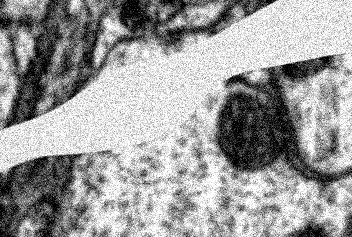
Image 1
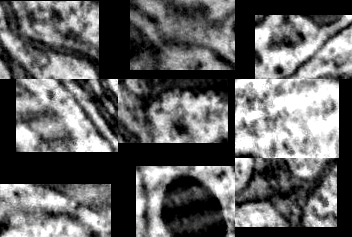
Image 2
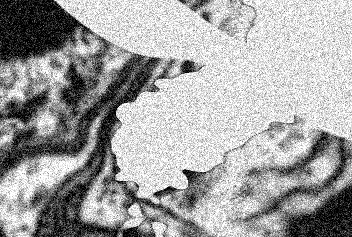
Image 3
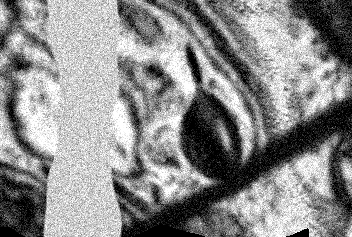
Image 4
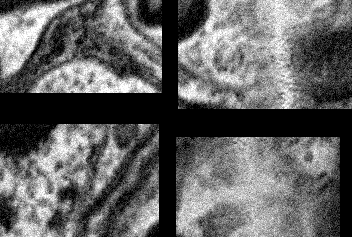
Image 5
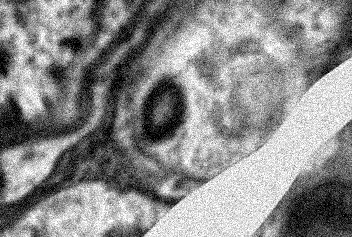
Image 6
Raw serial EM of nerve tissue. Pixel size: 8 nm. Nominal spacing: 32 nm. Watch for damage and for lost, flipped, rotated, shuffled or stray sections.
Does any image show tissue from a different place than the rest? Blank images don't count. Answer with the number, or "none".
1

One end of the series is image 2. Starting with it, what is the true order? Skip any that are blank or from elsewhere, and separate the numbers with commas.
2, 3, 4, 5, 6

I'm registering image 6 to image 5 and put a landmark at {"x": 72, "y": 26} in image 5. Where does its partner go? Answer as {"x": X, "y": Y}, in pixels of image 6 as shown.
{"x": 83, "y": 156}

